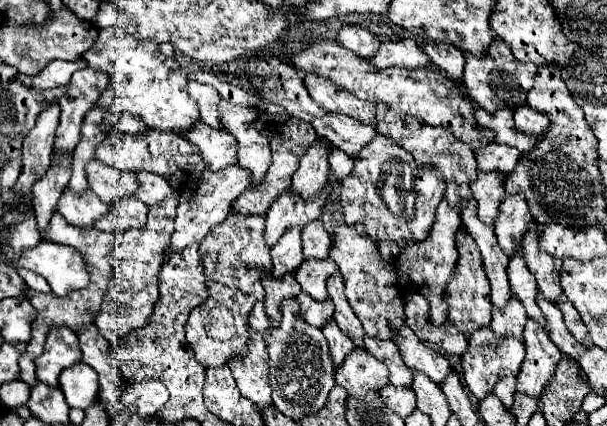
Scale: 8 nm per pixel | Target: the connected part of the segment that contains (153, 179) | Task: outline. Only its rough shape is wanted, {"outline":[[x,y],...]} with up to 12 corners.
{"outline":[[136,173],[136,197],[148,207],[178,193],[164,177]]}

